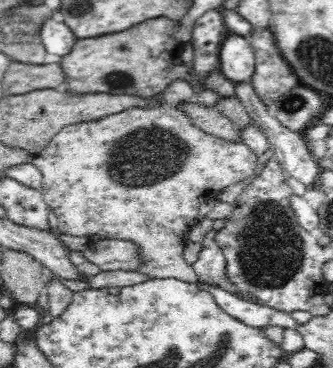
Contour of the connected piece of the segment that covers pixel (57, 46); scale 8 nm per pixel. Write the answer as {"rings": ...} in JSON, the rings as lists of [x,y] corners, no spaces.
{"rings":[[[60,16],[46,18],[39,35],[46,52],[66,56],[77,41],[74,33],[62,21]]]}

